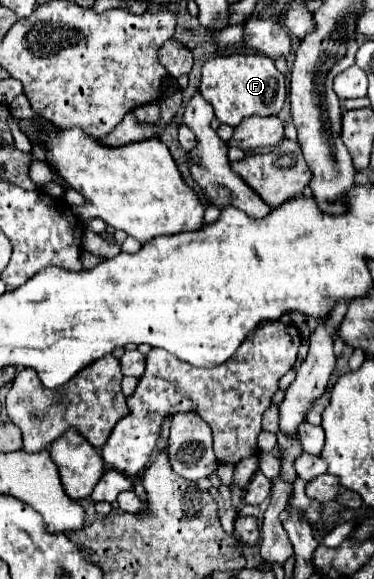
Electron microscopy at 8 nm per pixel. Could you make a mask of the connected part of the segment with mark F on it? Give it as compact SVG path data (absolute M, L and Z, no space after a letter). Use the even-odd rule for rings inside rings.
M230 55L230 57L214 57L208 59L202 67L202 79L198 87L200 95L214 107L214 115L218 117L220 123L226 123L230 127L236 127L242 119L260 115L260 117L270 117L278 115L284 107L286 101L286 79L284 75L276 69L274 61L266 55Z

